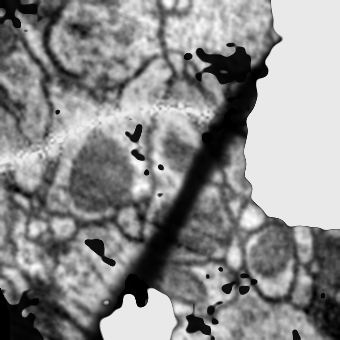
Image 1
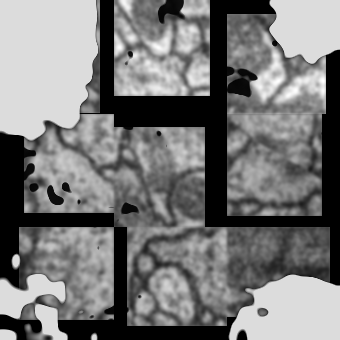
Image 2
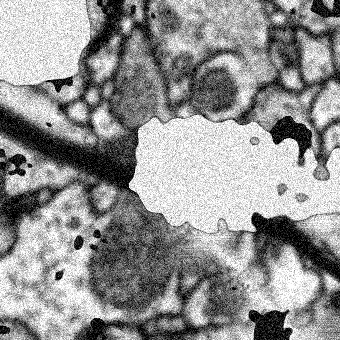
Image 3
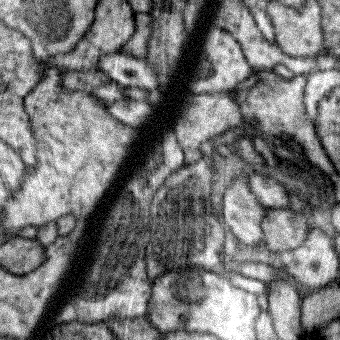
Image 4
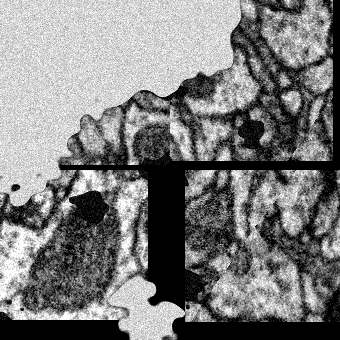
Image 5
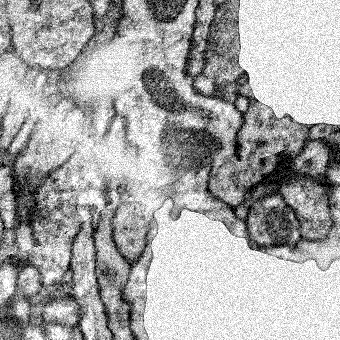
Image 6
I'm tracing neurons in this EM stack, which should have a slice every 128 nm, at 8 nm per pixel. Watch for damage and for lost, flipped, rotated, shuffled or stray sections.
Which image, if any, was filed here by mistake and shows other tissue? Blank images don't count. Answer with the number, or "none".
none

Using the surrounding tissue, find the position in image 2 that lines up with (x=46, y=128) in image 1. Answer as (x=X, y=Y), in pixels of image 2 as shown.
(x=41, y=199)

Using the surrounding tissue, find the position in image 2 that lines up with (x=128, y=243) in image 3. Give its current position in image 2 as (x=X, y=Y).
(x=231, y=237)

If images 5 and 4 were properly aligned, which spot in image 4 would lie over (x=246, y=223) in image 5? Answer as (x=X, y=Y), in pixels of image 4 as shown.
(x=217, y=213)

